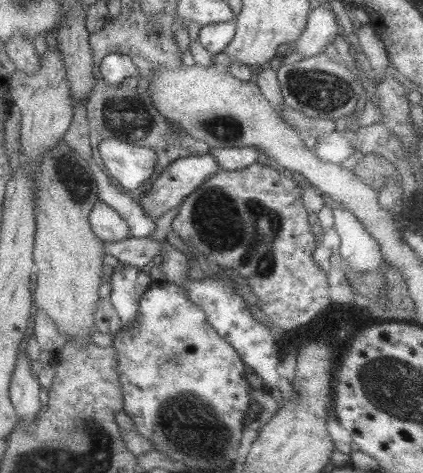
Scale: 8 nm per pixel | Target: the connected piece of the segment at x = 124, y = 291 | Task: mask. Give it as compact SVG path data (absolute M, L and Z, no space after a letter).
M121 263L121 268L113 267L110 276L111 292L107 295L111 307L115 308L120 323L131 327L135 323L140 298L153 283L148 274L140 268Z

